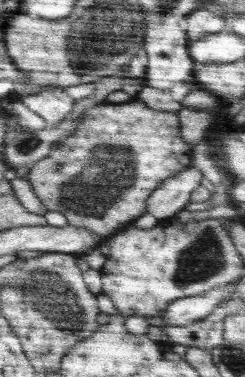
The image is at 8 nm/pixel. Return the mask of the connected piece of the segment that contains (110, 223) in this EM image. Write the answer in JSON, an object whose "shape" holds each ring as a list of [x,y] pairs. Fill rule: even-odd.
{"shape":[[[136,98],[127,103],[99,103],[97,108],[87,111],[89,116],[81,120],[77,132],[61,142],[71,147],[71,151],[53,147],[49,155],[32,164],[25,177],[47,210],[61,212],[67,218],[68,225],[93,231],[104,241],[125,227],[125,224],[132,224],[145,214],[147,203],[161,186],[181,171],[192,169],[193,148],[181,138],[179,114],[149,108],[144,101]],[[104,206],[121,206],[121,212],[105,212]]]}

